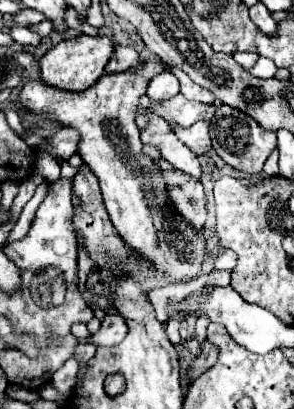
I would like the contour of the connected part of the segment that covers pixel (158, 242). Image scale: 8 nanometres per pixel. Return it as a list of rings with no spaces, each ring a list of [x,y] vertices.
[[[146,61],[138,73],[132,67],[124,73],[102,75],[86,91],[66,91],[50,87],[42,79],[24,79],[18,101],[30,113],[80,133],[78,153],[100,181],[104,205],[118,235],[126,245],[144,255],[150,267],[168,275],[172,281],[186,281],[200,277],[204,239],[174,209],[168,209],[166,181],[162,181],[150,157],[142,153],[140,131],[134,121],[138,99],[146,93],[146,83],[158,73],[162,73],[162,63]]]

